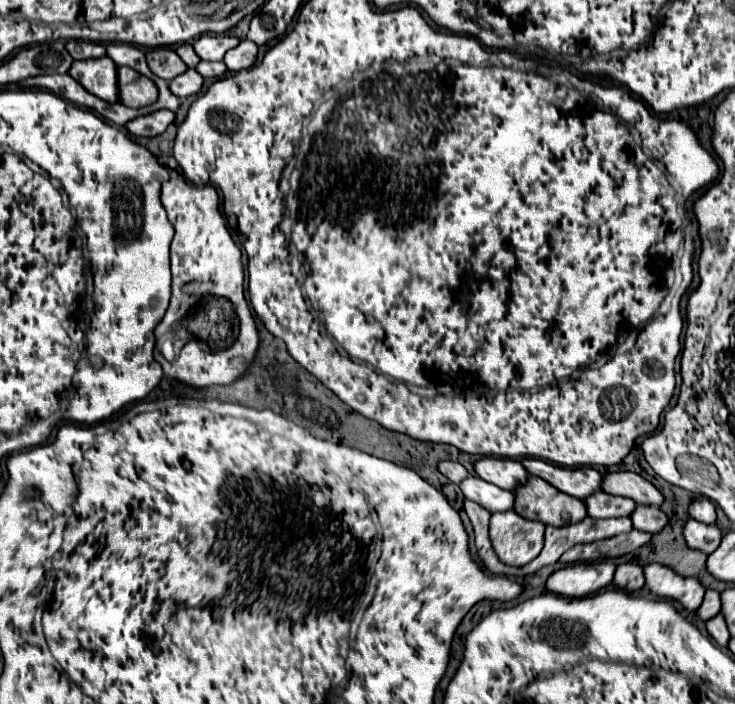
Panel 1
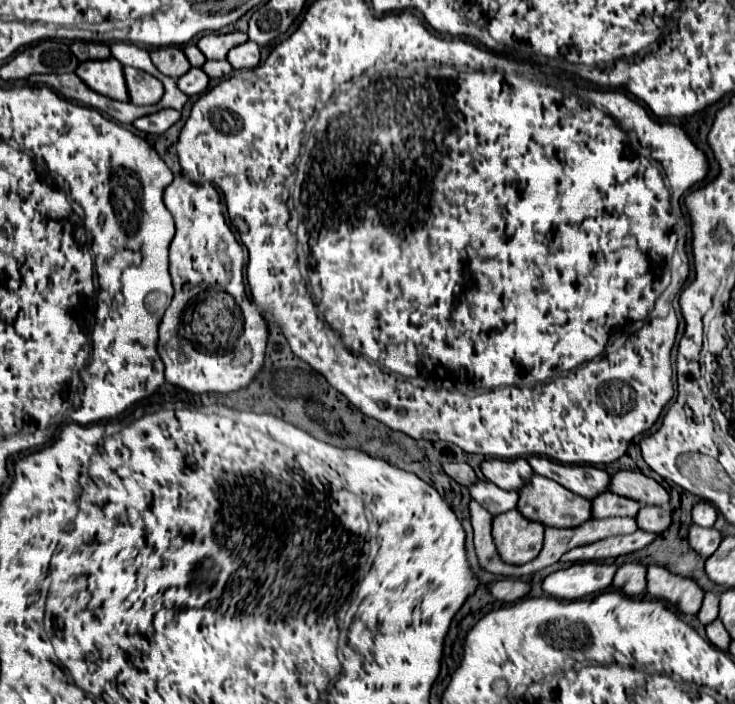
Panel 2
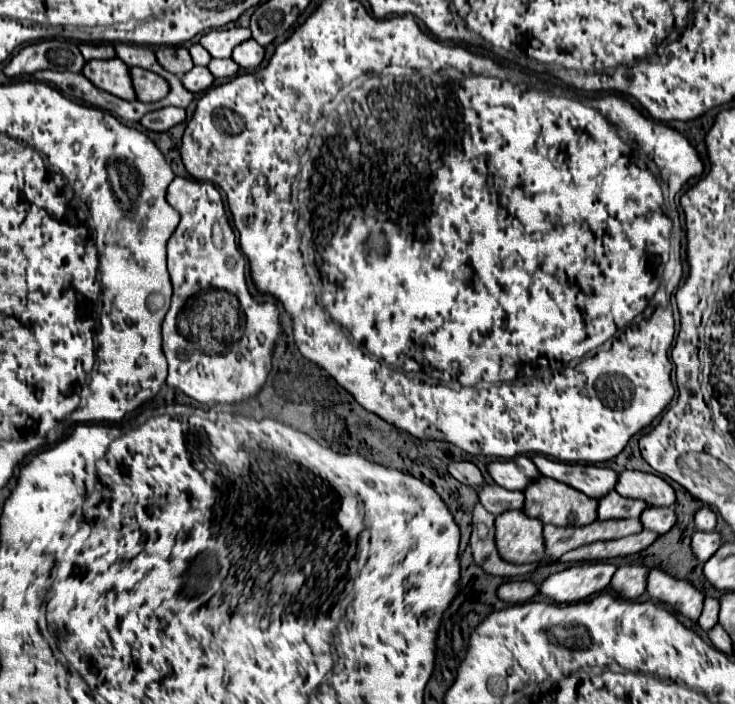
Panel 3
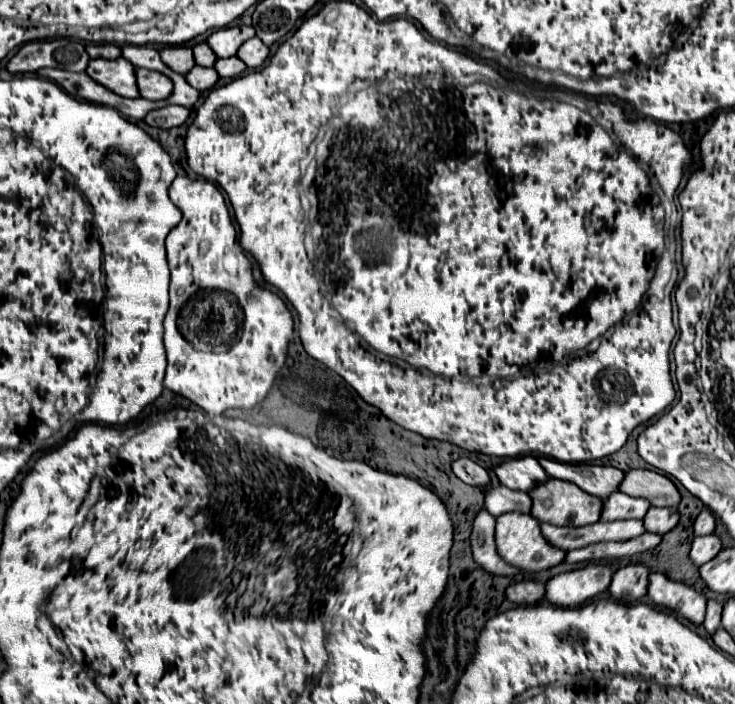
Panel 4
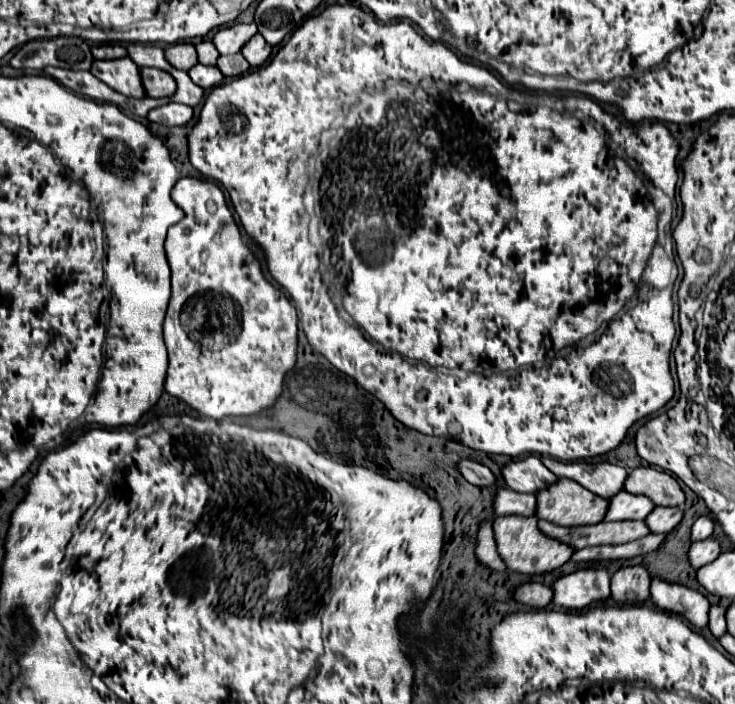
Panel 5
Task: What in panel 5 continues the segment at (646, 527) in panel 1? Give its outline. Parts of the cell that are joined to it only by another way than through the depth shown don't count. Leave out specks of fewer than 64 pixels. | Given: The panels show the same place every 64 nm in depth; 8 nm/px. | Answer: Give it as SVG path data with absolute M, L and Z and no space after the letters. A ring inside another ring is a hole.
M654 508L646 516L646 526L654 534L668 534L678 522L682 520L682 510L680 508Z

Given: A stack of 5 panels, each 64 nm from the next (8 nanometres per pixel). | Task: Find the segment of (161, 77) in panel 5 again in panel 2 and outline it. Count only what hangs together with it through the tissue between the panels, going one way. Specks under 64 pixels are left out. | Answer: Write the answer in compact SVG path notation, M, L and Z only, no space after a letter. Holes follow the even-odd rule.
M124 66L124 80L130 102L136 106L156 104L162 98L162 84L146 72L138 72L136 68Z

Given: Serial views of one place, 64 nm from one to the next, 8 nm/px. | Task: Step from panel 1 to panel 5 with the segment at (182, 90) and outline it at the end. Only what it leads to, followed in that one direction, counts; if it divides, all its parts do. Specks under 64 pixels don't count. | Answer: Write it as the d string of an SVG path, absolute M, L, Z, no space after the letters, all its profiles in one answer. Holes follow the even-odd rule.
M196 64L192 70L188 70L188 76L192 78L194 84L198 84L204 90L218 86L224 80L222 72L216 66L204 66L204 64Z

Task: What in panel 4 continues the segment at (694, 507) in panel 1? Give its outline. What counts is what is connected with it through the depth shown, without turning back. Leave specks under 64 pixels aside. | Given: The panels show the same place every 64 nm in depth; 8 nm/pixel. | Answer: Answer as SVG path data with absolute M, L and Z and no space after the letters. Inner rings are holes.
M702 510L694 522L694 534L696 536L706 536L706 534L712 534L714 532L714 526L716 526L716 520L712 516L710 510Z

